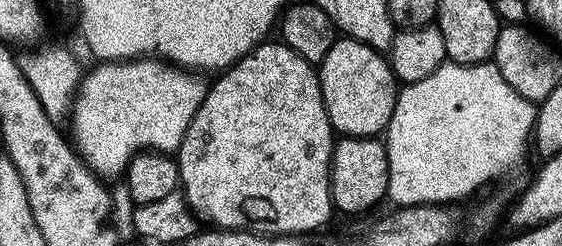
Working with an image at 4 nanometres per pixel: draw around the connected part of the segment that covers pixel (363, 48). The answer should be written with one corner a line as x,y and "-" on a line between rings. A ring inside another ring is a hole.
339,37
317,70
327,116
340,136
375,137
386,132
395,108
397,80
384,52
374,51
356,39

